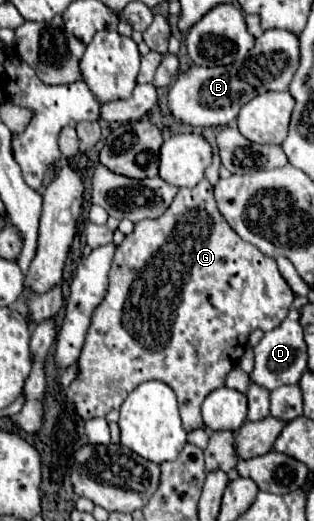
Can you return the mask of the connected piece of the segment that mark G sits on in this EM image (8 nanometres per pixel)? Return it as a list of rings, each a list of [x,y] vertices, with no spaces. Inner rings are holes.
[[[203,179],[199,185],[195,185],[193,189],[179,189],[179,193],[175,195],[171,207],[157,219],[143,219],[135,225],[133,233],[125,235],[123,243],[117,247],[115,251],[115,259],[113,259],[113,265],[111,265],[111,271],[109,271],[109,291],[103,299],[103,303],[95,309],[93,313],[93,321],[91,321],[91,327],[87,331],[87,337],[85,337],[85,345],[83,345],[83,351],[81,351],[81,357],[79,357],[79,377],[69,385],[69,391],[67,397],[73,401],[77,413],[87,421],[87,419],[93,419],[93,417],[105,417],[105,413],[109,413],[111,409],[119,409],[123,405],[123,401],[127,399],[127,395],[143,381],[163,381],[167,383],[177,399],[179,399],[179,409],[181,409],[181,421],[183,421],[183,429],[189,433],[189,431],[195,431],[195,429],[203,429],[205,423],[201,419],[201,403],[203,399],[225,385],[225,377],[227,373],[237,367],[241,355],[245,353],[245,343],[249,339],[249,333],[253,329],[263,329],[263,331],[271,331],[275,327],[279,327],[279,323],[283,323],[283,319],[287,317],[287,311],[293,303],[295,295],[293,291],[289,289],[289,285],[285,283],[285,279],[279,275],[277,271],[277,263],[275,259],[263,255],[257,247],[253,247],[251,243],[239,239],[239,235],[235,235],[235,231],[229,227],[229,223],[223,219],[223,215],[219,215],[219,209],[215,205],[215,197],[213,197],[213,187],[207,179]]]

